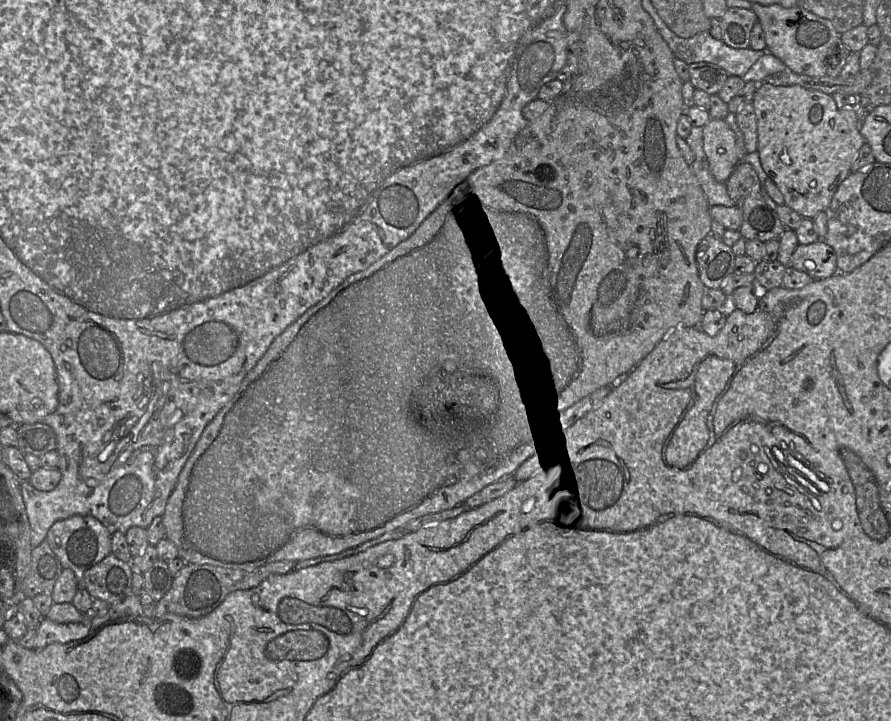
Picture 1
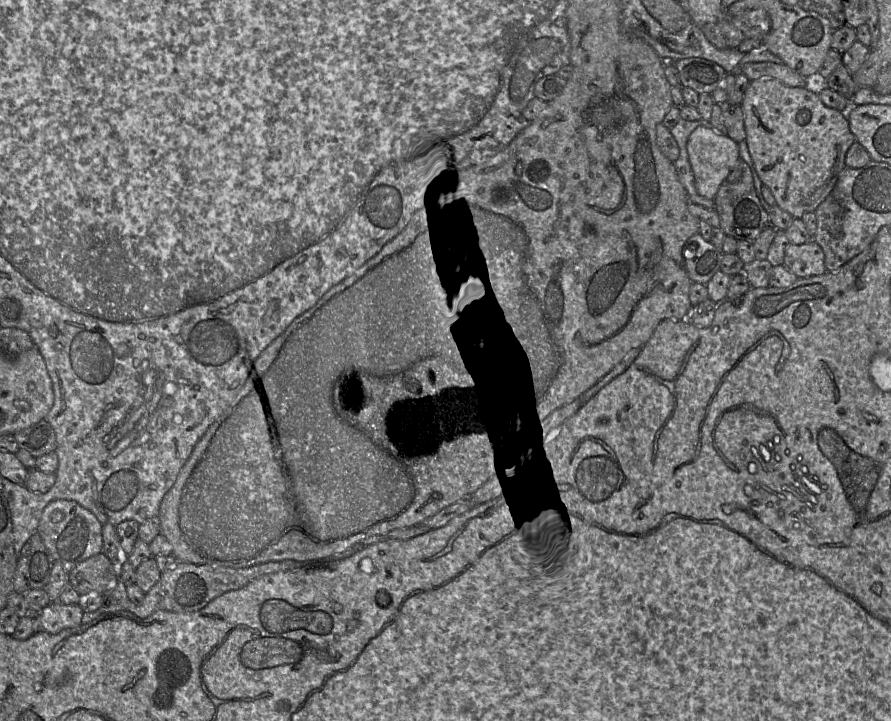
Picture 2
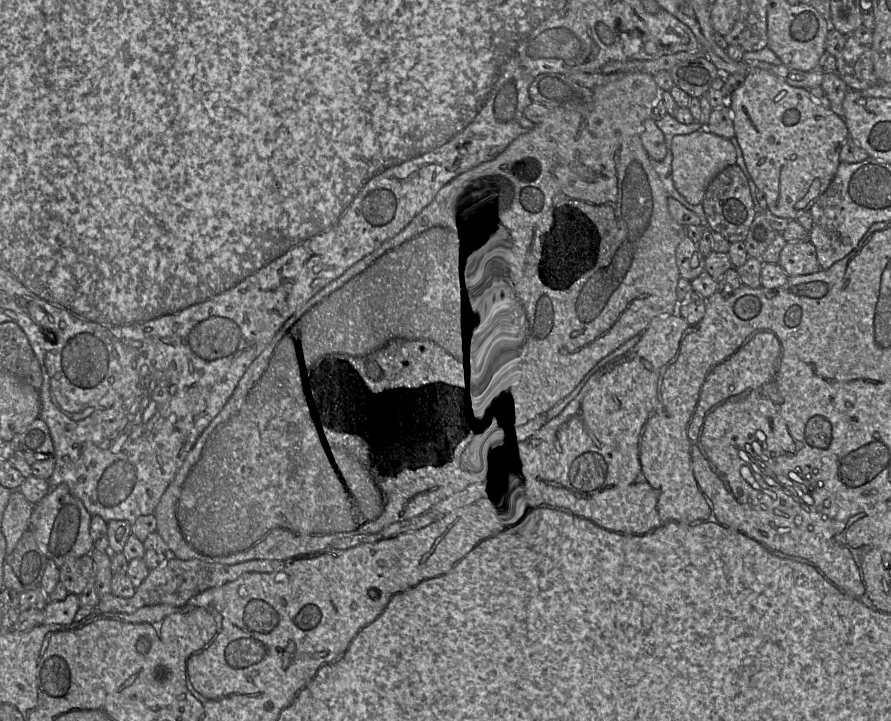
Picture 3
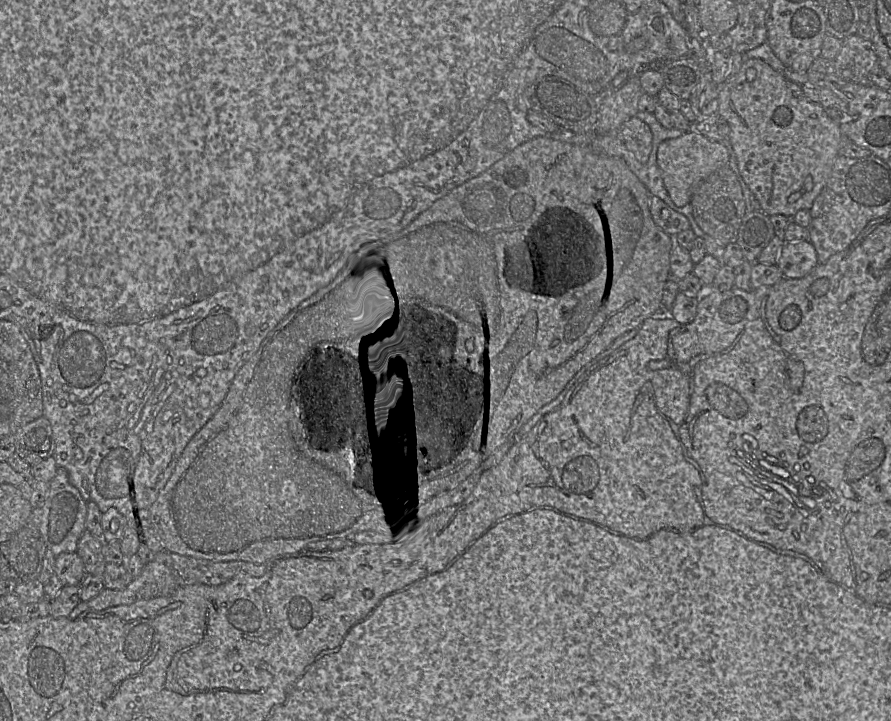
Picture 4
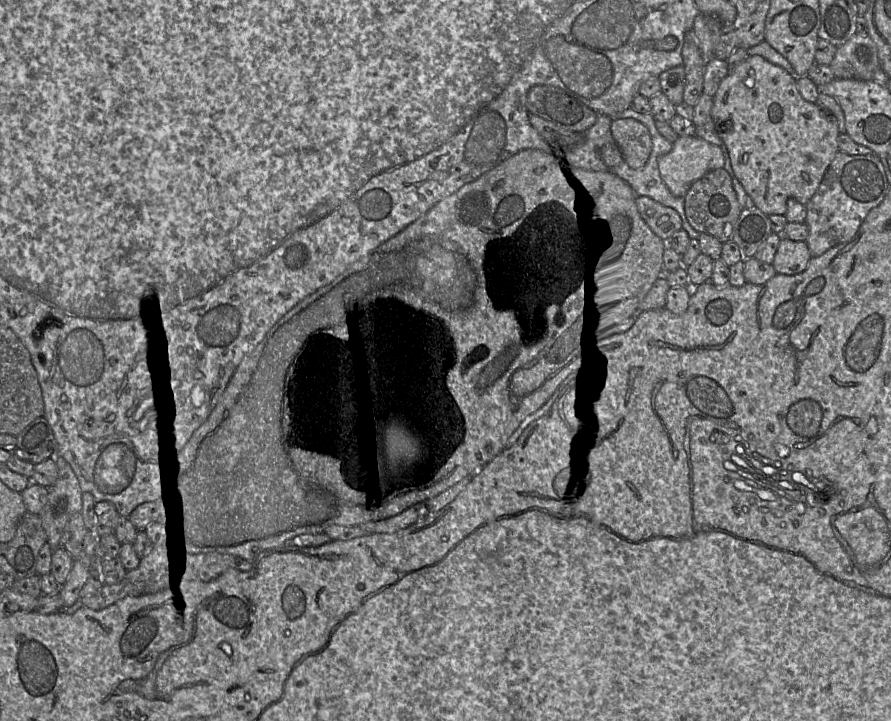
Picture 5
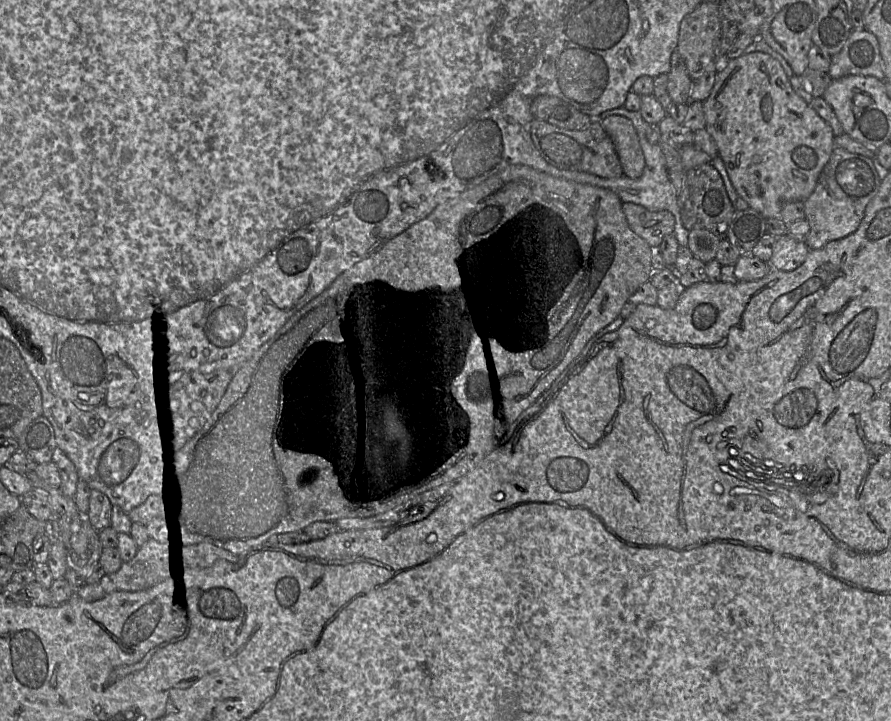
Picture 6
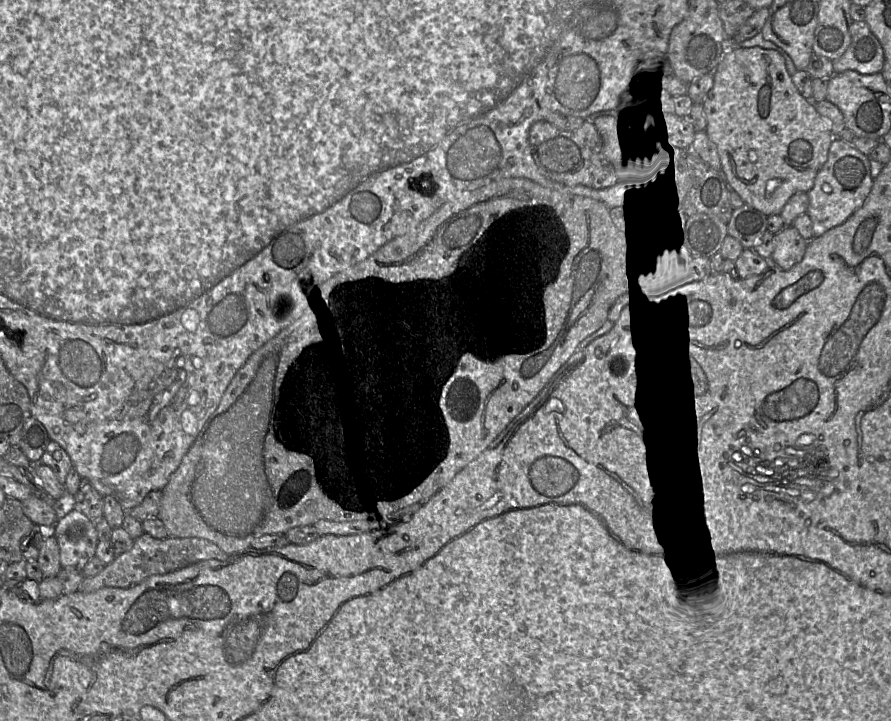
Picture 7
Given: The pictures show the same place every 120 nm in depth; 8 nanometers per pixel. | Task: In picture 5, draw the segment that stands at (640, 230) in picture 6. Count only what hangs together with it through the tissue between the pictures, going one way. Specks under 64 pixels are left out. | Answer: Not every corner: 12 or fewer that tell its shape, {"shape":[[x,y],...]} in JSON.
{"shape":[[636,196],[641,218],[662,240],[682,229],[679,214]]}

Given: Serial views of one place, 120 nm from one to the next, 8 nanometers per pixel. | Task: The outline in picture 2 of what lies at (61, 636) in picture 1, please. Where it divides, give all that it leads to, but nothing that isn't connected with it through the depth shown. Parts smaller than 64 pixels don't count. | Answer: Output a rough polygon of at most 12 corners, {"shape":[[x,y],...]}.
{"shape":[[50,602],[38,632],[57,634],[82,624],[79,604]]}

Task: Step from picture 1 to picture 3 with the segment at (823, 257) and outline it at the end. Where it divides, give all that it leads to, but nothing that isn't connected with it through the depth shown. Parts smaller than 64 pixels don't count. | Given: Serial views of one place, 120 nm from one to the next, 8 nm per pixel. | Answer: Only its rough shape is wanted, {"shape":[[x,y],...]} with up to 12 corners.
{"shape":[[810,241],[787,242],[778,264],[789,277],[821,269]]}

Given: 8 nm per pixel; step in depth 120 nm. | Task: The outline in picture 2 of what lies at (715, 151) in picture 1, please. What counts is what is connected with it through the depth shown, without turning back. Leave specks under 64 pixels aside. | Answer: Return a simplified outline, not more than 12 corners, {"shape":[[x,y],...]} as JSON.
{"shape":[[703,125],[687,150],[697,193],[714,201],[738,143]]}

